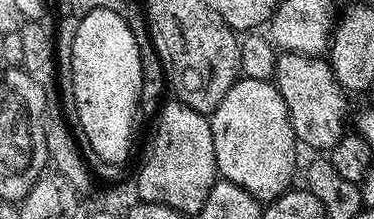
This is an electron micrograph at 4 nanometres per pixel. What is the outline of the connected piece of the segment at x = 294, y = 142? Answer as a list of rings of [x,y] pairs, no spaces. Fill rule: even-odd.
[[[242,76],[227,91],[209,123],[215,143],[217,172],[262,203],[288,193],[294,184],[299,142],[293,134],[287,107],[273,81]]]

